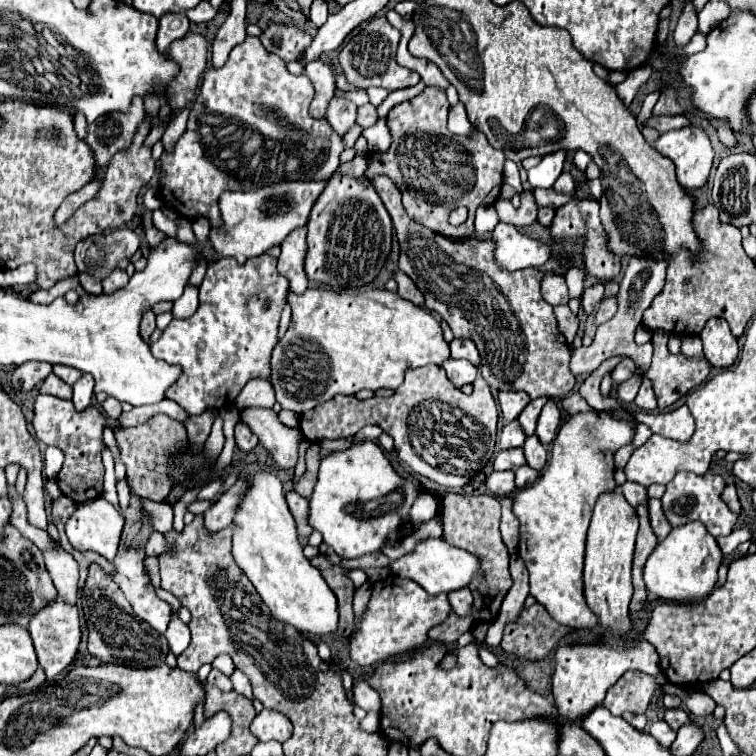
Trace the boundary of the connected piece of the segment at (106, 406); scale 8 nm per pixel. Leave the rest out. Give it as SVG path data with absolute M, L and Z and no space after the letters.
M106 398L106 400L102 402L102 410L106 412L106 416L110 416L110 418L114 418L114 420L122 414L122 410L120 410L120 402L118 402L116 398Z

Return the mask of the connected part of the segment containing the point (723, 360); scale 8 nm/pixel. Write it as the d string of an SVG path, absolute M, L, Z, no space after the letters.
M712 318L700 332L704 344L704 356L714 368L730 368L738 358L736 338L730 334L728 322L722 318Z

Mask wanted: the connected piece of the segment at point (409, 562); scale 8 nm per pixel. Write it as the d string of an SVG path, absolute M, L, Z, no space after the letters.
M426 538L416 542L414 550L396 562L390 564L390 570L394 576L400 578L410 578L416 584L420 584L428 594L442 594L450 590L458 590L462 586L468 586L474 574L478 574L478 560L460 548L454 548L444 542L444 538Z

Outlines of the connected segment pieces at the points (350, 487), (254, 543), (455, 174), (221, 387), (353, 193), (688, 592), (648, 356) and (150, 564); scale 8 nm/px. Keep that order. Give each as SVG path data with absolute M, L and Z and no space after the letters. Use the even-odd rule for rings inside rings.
M364 440L356 442L346 450L332 452L320 460L318 478L314 484L314 492L310 496L310 512L308 524L324 536L324 544L328 544L340 558L358 558L370 552L378 552L386 542L398 544L402 540L400 524L408 516L412 502L420 494L420 486L414 486L408 480L402 480L396 470L390 466L382 448L376 442Z
M256 472L246 478L248 490L244 492L232 520L232 556L238 568L248 576L276 620L292 624L306 636L334 636L338 628L334 592L302 554L296 522L284 500L282 482L272 472Z
M430 86L416 98L402 102L394 106L388 112L388 122L390 122L390 132L392 132L392 146L386 154L374 154L370 160L370 166L366 170L366 178L386 174L392 178L392 182L398 186L402 194L402 204L406 214L424 224L426 228L444 234L444 236L456 236L456 238L468 238L474 234L474 212L480 204L494 204L500 188L502 188L502 168L504 168L504 154L502 150L494 150L488 146L486 136L480 130L474 130L470 136L456 136L446 128L446 118L448 118L450 104L446 100L446 94L442 88ZM456 206L466 206L468 208L468 220L460 226L450 226L448 224L448 214Z
M260 254L258 258L250 258L250 262L246 262L246 266L238 266L238 262L234 262L234 258L232 260L230 258L222 258L222 260L214 262L214 264L210 264L208 270L206 270L204 282L200 284L200 304L198 304L198 310L190 318L186 318L186 320L172 320L166 326L166 330L160 334L158 340L150 342L150 352L152 352L154 358L164 360L168 364L178 364L182 368L180 378L166 390L166 398L178 402L190 416L194 416L194 414L202 414L206 408L216 408L216 410L230 408L230 406L234 406L234 400L236 400L238 392L246 386L248 380L252 380L252 378L264 378L266 380L270 376L270 352L272 352L272 348L278 342L278 322L280 322L280 314L282 314L282 308L284 308L284 302L286 302L286 292L288 292L288 278L282 276L276 270L276 258L270 256L270 254Z
M334 172L316 198L308 218L306 274L312 282L348 290L362 288L378 276L392 244L392 220L374 186L366 178Z
M688 522L684 526L672 528L672 534L660 540L652 550L644 566L644 582L646 588L662 600L702 600L716 584L720 562L722 552L706 526L702 526L702 522Z
M664 254L660 258L630 258L630 264L624 272L624 278L620 282L620 292L618 292L618 312L614 318L610 318L608 322L598 326L598 332L594 336L594 342L588 348L576 348L570 360L570 370L572 374L590 374L594 372L604 360L612 358L612 356L628 356L636 362L636 372L642 376L648 372L650 368L650 360L652 360L652 344L644 344L638 346L634 342L634 330L636 326L642 322L642 312L650 306L650 302L654 300L656 294L660 294L660 290L664 288L664 280L666 280L666 268L668 268L670 256Z
M148 556L148 558L146 558L146 570L148 570L150 578L152 578L152 584L154 584L156 588L160 588L160 574L158 574L158 558L154 558L154 556Z

